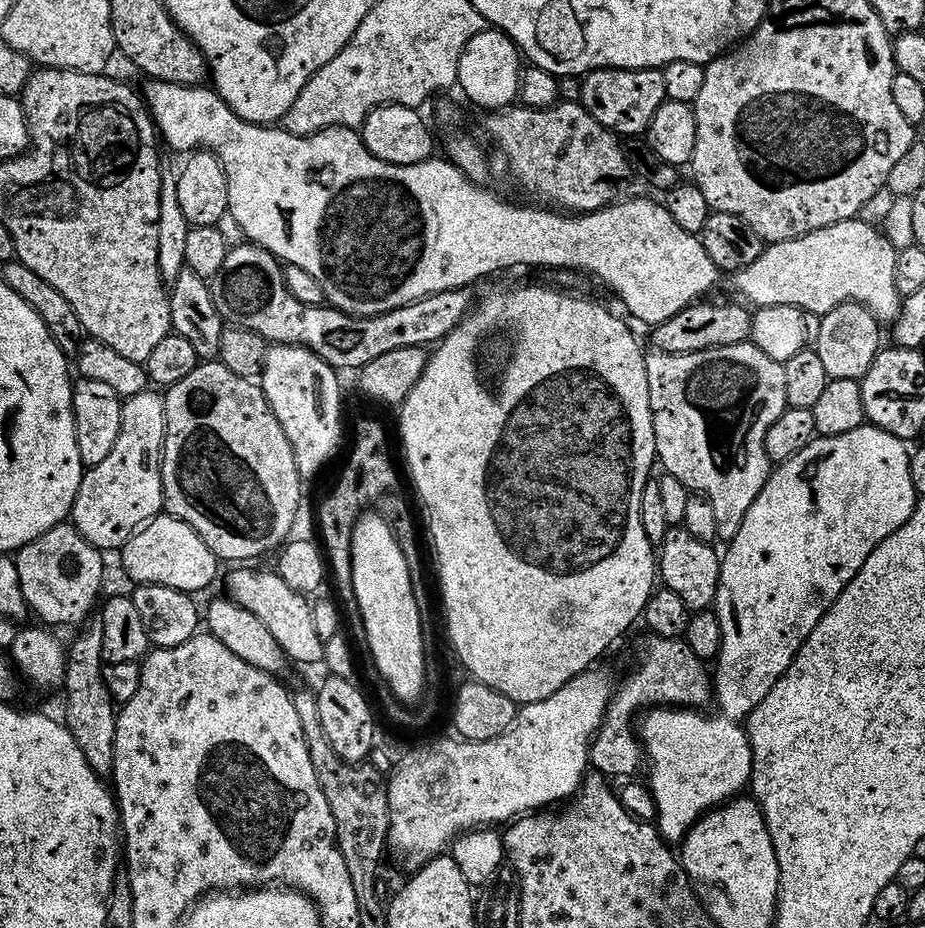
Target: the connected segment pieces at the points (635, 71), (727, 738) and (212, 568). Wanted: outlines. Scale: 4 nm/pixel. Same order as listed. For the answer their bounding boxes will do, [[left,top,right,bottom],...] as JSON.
[[579,68,668,138],[644,716,752,841],[124,514,222,594]]

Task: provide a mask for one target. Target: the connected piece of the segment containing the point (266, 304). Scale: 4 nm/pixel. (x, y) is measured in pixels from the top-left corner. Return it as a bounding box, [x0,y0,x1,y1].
[223,246,473,370]

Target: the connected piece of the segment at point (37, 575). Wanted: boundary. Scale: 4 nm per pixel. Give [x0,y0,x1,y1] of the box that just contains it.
[14,522,104,625]

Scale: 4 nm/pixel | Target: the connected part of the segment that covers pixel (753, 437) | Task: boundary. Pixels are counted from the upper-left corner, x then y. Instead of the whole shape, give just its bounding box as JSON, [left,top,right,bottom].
[647,342,789,542]

